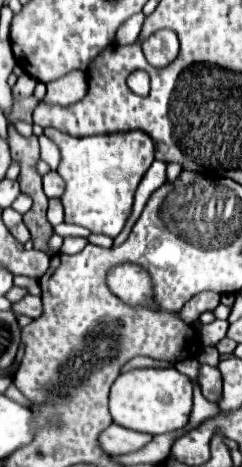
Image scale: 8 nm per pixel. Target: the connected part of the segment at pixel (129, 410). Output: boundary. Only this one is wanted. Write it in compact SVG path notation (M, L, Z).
M136 368L120 374L110 390L110 414L118 426L152 436L180 430L192 412L194 382L176 368Z

